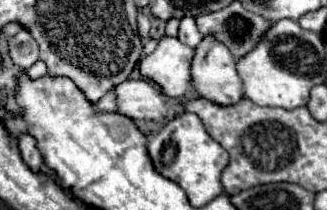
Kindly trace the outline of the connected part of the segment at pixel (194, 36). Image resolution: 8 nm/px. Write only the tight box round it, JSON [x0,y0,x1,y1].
[178,18,202,48]

